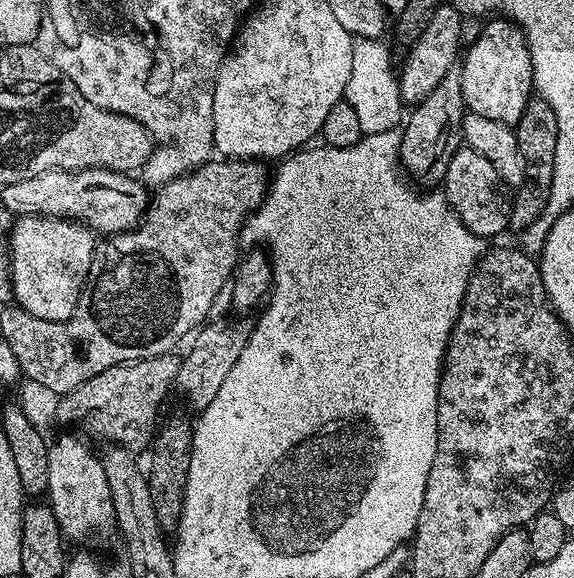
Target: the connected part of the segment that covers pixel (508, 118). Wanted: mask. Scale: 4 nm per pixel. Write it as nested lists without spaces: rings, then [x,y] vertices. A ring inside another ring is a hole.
[[[492,18],[485,24],[488,25],[477,34],[476,41],[469,48],[467,45],[462,56],[462,63],[459,65],[464,106],[469,112],[482,114],[482,118],[494,118],[494,122],[514,126],[518,118],[522,118],[522,110],[526,110],[526,102],[534,96],[530,50],[524,31],[514,21],[507,18]]]

